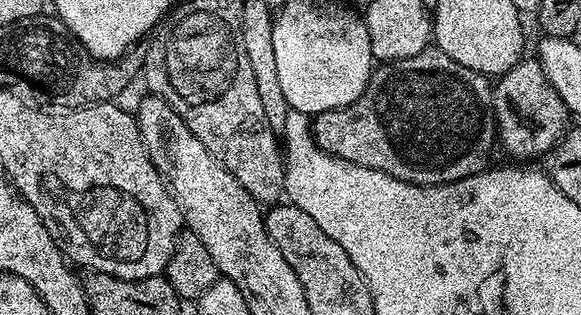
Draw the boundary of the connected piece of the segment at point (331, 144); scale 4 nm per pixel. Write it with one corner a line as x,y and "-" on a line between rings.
430,46
411,58
378,63
371,75
369,75
369,81
363,90
363,94
359,94
356,102
348,104
345,108
319,112
312,117
313,138
317,147
324,150
327,154
343,158
347,162
355,162
359,166
367,166
371,170
385,172
387,175
399,178
408,184
449,184
453,180
462,180
468,176
474,176
476,172
484,172
486,168
490,167
491,160
489,160
489,155
493,152
493,144
495,148
494,125
492,123
490,123
491,125
484,124
483,121
477,120
476,114
473,113
473,100
480,98
481,91
485,88
485,83
487,83
487,80
484,75
475,74
467,66
453,61
447,54
441,52
438,47

